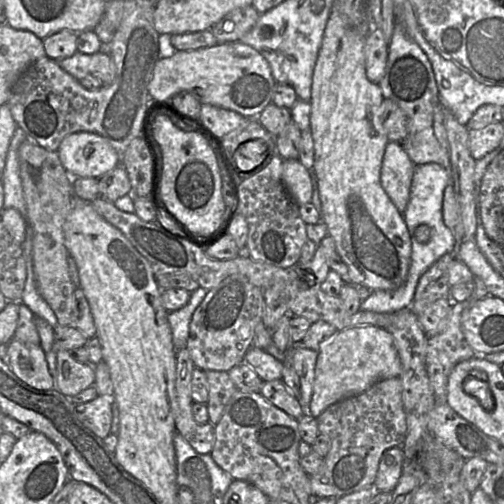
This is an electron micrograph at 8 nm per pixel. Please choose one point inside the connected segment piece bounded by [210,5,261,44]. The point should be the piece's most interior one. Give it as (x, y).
(235, 24)

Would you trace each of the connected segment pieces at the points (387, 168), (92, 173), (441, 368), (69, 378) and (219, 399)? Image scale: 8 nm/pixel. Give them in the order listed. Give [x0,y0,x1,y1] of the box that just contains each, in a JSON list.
[[380,143,415,214],[56,132,120,178],[426,277,489,402],[56,350,96,396],[205,371,238,425]]

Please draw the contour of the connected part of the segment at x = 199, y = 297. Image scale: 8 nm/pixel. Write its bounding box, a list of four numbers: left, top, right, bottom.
[168,287,209,353]

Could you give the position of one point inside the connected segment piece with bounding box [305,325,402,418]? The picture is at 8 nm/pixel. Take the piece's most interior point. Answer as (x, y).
(355, 358)

